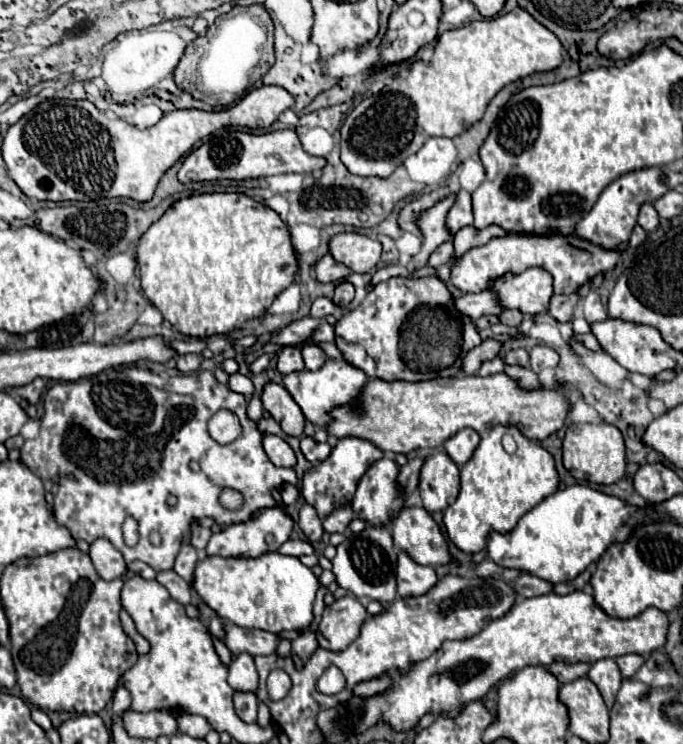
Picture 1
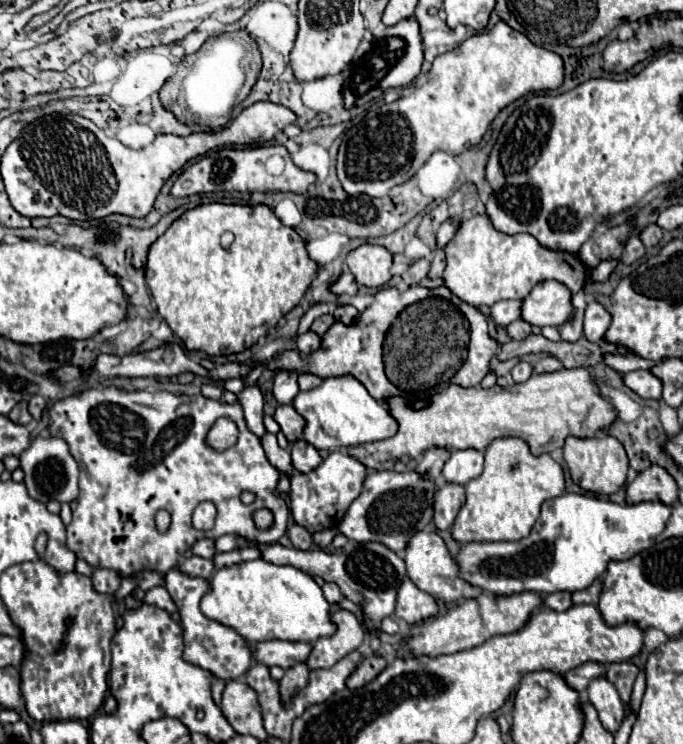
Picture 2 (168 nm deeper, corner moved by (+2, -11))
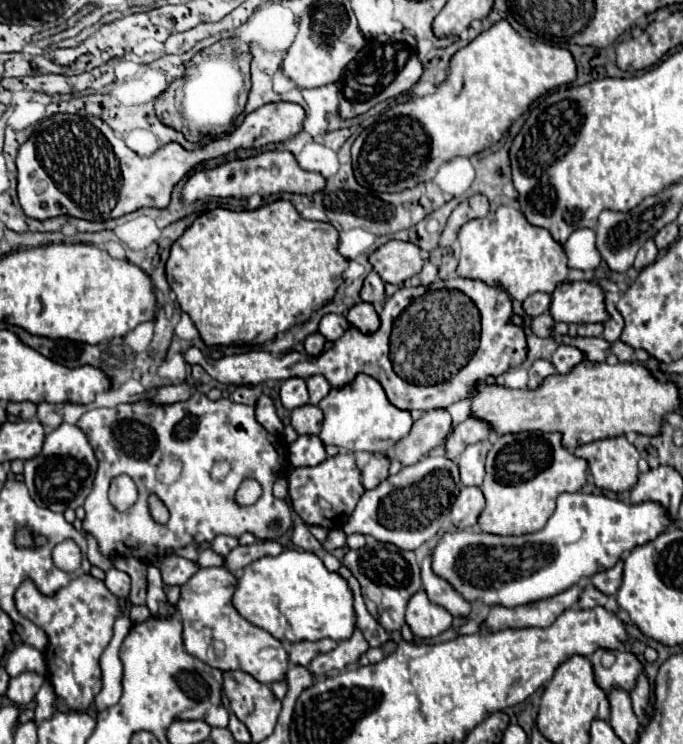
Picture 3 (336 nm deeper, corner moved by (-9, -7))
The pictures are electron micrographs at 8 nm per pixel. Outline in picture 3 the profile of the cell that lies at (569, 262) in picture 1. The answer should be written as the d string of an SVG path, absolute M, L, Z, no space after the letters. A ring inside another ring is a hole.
M500 206L484 218L470 220L460 228L460 262L456 274L462 278L484 280L504 288L510 298L524 300L534 292L554 292L556 284L566 280L584 280L584 272L570 270L564 248L550 236L548 230L532 226L520 210Z

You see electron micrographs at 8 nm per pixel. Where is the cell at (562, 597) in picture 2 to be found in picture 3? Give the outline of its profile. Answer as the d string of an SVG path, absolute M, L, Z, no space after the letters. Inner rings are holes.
M586 582L582 596L578 600L578 608L594 608L594 606L604 606L604 604L606 604L606 596L598 592L590 582Z

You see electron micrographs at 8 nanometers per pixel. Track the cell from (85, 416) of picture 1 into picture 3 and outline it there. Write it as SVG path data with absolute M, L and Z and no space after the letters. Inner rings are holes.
M194 392L186 402L168 406L138 400L118 404L116 408L94 408L84 412L76 426L86 434L98 460L94 488L84 502L86 518L82 520L82 532L92 534L100 554L110 560L114 556L134 556L152 562L166 550L210 542L218 534L240 538L244 532L250 532L258 540L276 540L292 528L290 506L284 500L276 500L272 494L274 482L288 464L286 444L280 442L278 436L274 440L256 422L254 406L236 404L226 398L214 402L206 394ZM168 454L182 462L182 476L174 486L160 482L154 472ZM222 460L230 464L230 472L224 480L212 480L212 466ZM122 474L130 476L138 486L138 500L126 512L112 510L108 500L110 482ZM246 478L262 484L262 496L254 506L242 508L234 502L234 492ZM150 494L158 496L164 506L170 508L166 526L154 522L148 506ZM274 520L280 522L278 528L270 528Z

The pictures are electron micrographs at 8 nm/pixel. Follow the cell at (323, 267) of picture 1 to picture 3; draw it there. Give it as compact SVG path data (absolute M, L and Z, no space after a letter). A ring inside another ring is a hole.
M370 272L362 284L360 296L364 302L382 302L384 298L384 282L376 272Z

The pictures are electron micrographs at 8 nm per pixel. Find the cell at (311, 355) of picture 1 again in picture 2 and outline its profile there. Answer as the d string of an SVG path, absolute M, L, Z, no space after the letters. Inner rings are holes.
M299 374L299 388L301 390L311 390L315 386L319 386L323 380L315 374Z

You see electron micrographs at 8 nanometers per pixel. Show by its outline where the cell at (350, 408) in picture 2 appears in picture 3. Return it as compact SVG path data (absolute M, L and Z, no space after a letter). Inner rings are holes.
M356 374L352 382L340 388L332 388L328 396L320 400L318 408L324 412L320 440L324 444L336 444L338 448L346 448L350 452L358 452L358 450L366 450L374 454L388 452L398 440L408 436L412 428L410 412L390 404L382 386L366 374Z

